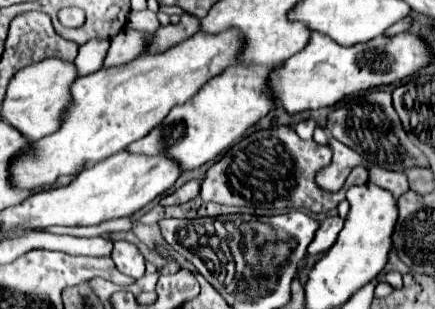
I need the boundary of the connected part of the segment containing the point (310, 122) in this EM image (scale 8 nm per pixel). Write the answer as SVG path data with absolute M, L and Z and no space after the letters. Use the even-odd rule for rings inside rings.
M309 118L295 125L294 129L300 138L311 140L313 139L313 133L316 127L317 123L313 119Z

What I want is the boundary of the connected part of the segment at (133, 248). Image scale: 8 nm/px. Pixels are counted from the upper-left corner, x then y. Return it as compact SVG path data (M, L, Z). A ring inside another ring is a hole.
M116 241L114 251L112 251L112 261L116 263L118 271L124 275L130 275L134 279L140 279L146 271L146 261L144 255L140 253L138 245L130 241Z

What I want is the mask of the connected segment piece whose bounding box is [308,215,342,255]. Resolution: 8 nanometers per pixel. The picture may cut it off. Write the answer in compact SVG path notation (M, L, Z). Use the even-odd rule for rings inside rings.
M338 215L326 217L326 219L320 223L318 231L316 231L314 241L310 243L308 253L314 255L314 253L324 253L324 251L328 251L328 249L332 247L332 243L336 241L336 237L338 237L340 231L342 231L342 217L338 217Z

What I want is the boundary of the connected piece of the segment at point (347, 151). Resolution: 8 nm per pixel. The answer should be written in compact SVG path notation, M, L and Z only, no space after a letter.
M330 137L328 145L330 145L332 151L334 151L332 163L316 175L316 183L318 183L322 189L338 191L338 189L344 185L346 177L350 175L350 171L352 171L356 165L366 167L366 169L370 167L368 161L364 161L356 151L352 151L352 149L346 147L344 143L340 143L340 141L336 141L336 139Z

